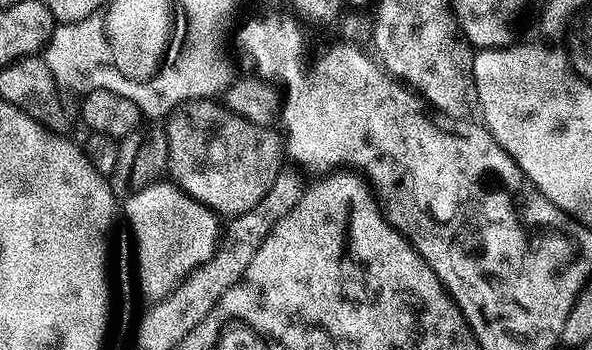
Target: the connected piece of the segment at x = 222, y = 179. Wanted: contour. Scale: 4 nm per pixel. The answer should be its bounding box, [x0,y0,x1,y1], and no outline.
[166,99,284,218]

